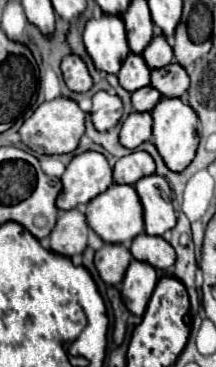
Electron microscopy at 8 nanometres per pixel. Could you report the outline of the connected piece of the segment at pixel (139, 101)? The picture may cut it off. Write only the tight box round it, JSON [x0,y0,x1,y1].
[132,85,162,111]

